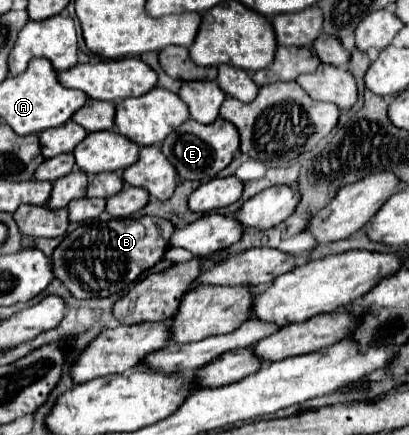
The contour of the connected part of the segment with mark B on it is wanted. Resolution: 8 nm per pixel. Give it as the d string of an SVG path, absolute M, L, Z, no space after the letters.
M161 217L85 221L53 251L53 273L75 299L111 297L127 291L127 285L163 259L173 231L175 227Z

